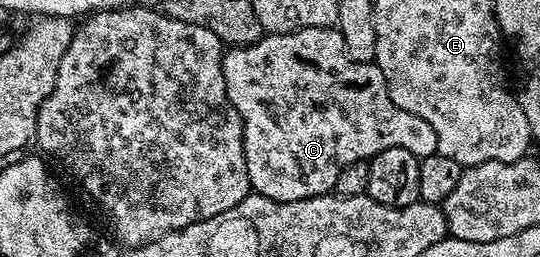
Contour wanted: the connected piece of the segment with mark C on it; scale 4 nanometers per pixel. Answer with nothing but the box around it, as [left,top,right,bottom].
[223,26,437,202]

